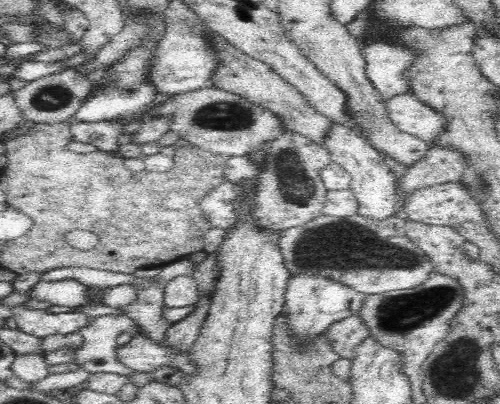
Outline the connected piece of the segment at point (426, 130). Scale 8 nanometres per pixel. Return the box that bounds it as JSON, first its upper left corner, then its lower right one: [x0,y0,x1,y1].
[385,94,446,145]

